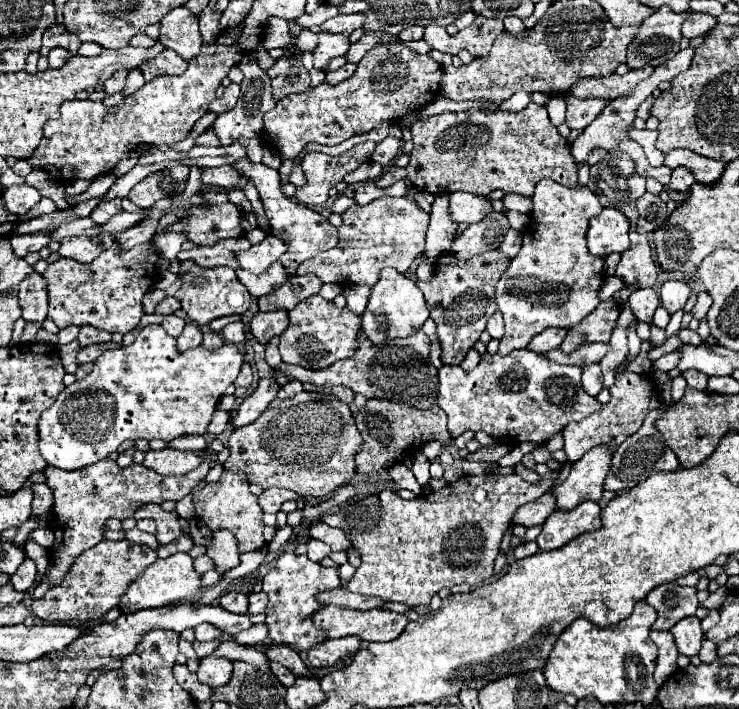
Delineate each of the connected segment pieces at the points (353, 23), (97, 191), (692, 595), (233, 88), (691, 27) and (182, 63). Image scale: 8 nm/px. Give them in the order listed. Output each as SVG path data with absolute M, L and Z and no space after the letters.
M338 14L336 18L330 18L320 26L320 32L340 32L340 34L352 34L356 28L360 28L364 22L364 14Z
M110 172L110 174L104 174L104 176L100 176L100 178L96 178L96 180L92 180L92 184L90 184L90 188L88 188L88 192L84 192L84 194L80 194L80 196L74 196L74 198L66 198L68 202L82 202L82 200L88 200L88 198L98 198L98 196L104 196L106 194L106 190L112 186L112 182L116 180L116 176Z
M674 582L656 586L646 596L646 602L658 612L658 620L652 624L652 630L670 630L682 618L694 616L698 608L696 588L678 586Z
M232 82L232 84L224 90L224 96L222 96L222 98L218 98L216 102L210 102L208 112L212 112L212 114L222 114L222 112L230 110L232 106L236 106L238 94L240 94L240 86Z
M692 12L690 18L682 24L682 36L692 40L692 38L698 38L698 36L708 34L714 26L716 26L716 18L714 16Z
M164 50L164 54L158 54L156 58L144 62L144 66L138 66L138 70L142 72L144 80L150 82L152 78L162 74L184 74L186 66L188 62L184 58L178 58L174 50Z

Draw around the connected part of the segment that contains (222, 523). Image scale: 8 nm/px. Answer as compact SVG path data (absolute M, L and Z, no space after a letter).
M224 470L222 478L214 484L206 484L202 490L192 494L194 500L194 508L196 508L196 518L202 520L202 524L206 528L210 528L212 532L216 530L230 530L236 540L238 540L238 552L252 552L252 550L260 550L266 542L262 536L264 530L264 522L262 522L262 508L258 506L258 498L248 490L248 478L246 474L234 474Z

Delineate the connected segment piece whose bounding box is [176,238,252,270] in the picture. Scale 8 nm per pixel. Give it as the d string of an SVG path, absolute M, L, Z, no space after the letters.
M224 238L224 242L216 242L212 246L198 246L194 250L180 250L176 260L194 260L202 268L216 268L216 266L228 266L232 270L238 268L236 252L248 250L252 244L246 238Z

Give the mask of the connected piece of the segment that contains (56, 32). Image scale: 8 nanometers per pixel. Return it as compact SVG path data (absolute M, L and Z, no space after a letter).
M54 24L54 26L50 26L50 28L44 32L40 54L42 54L42 56L48 56L48 52L50 52L52 48L64 48L64 50L68 50L72 56L76 56L80 44L82 44L82 42L76 38L76 34L70 34L64 24Z

